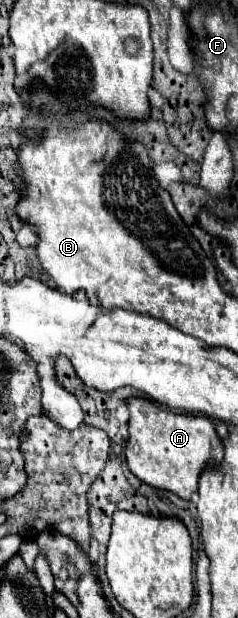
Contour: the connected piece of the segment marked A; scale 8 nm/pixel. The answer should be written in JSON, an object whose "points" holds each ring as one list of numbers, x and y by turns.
{"points":[[142,398,128,400,128,408,130,436,126,442,126,462,130,472,148,486,174,492,182,500,190,500,198,490,198,478,208,464,222,464,222,440,218,438,212,420,206,416,170,414]]}

